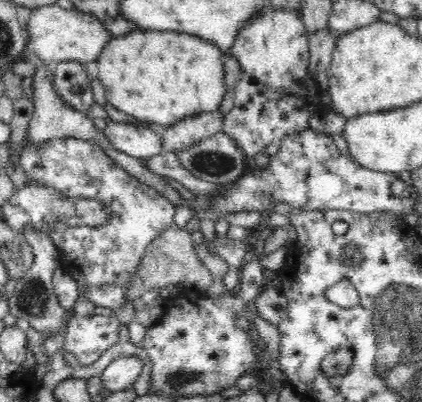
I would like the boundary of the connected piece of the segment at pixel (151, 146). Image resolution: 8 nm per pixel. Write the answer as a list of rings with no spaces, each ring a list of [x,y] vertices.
[[[108,119],[103,133],[111,142],[111,145],[120,152],[124,152],[134,158],[150,158],[163,152],[161,133],[157,133],[150,127],[126,123],[113,122]]]

